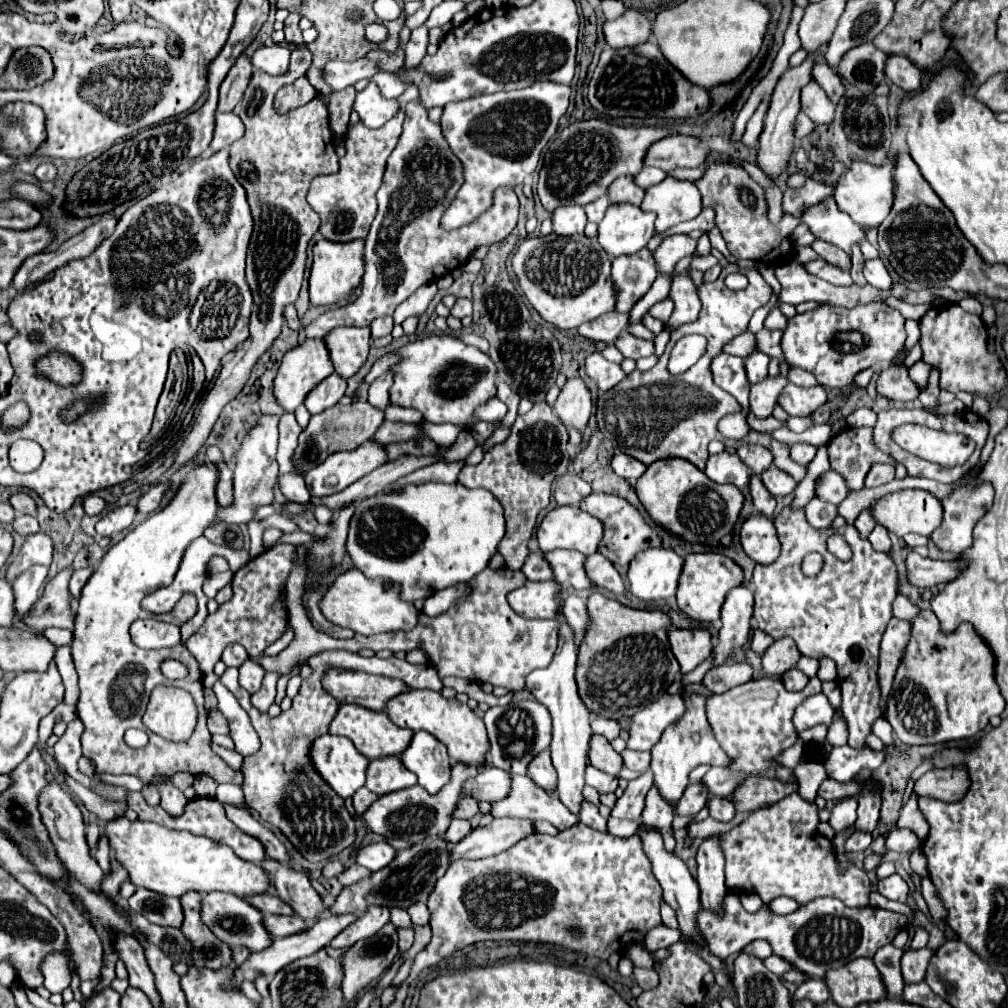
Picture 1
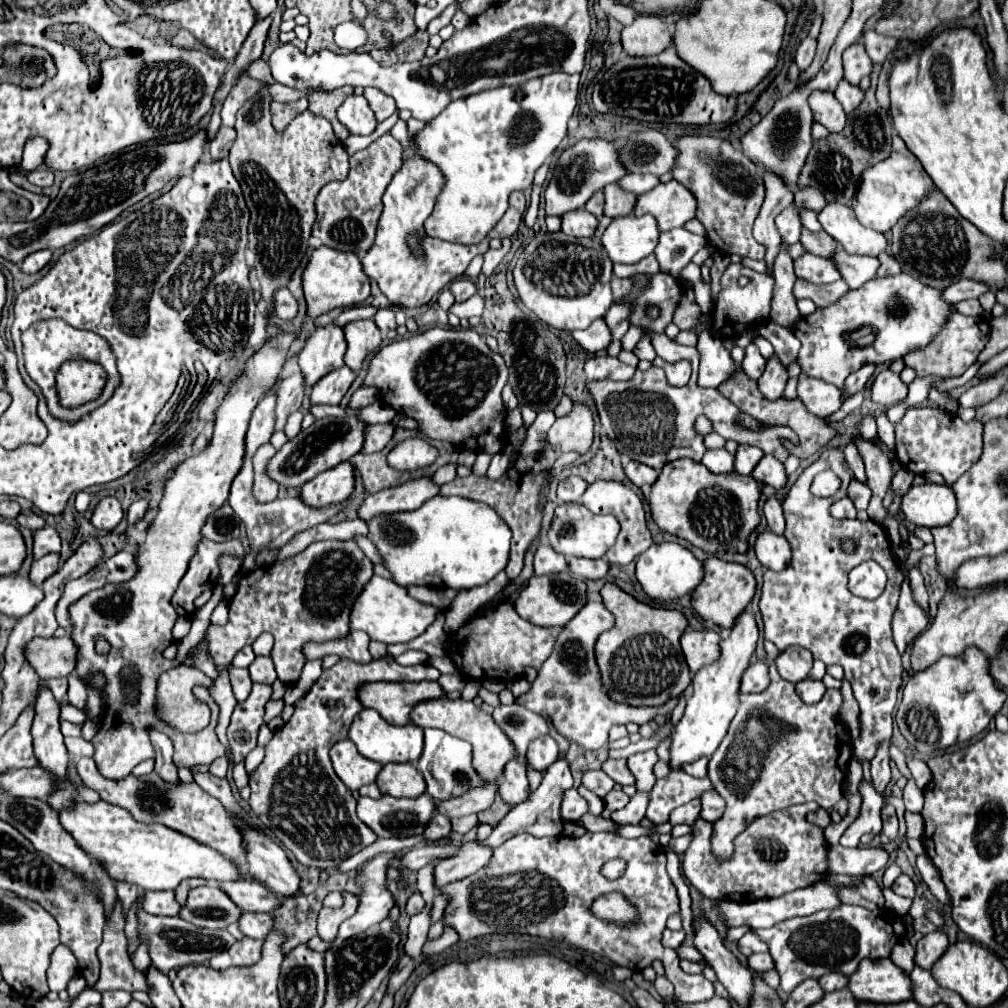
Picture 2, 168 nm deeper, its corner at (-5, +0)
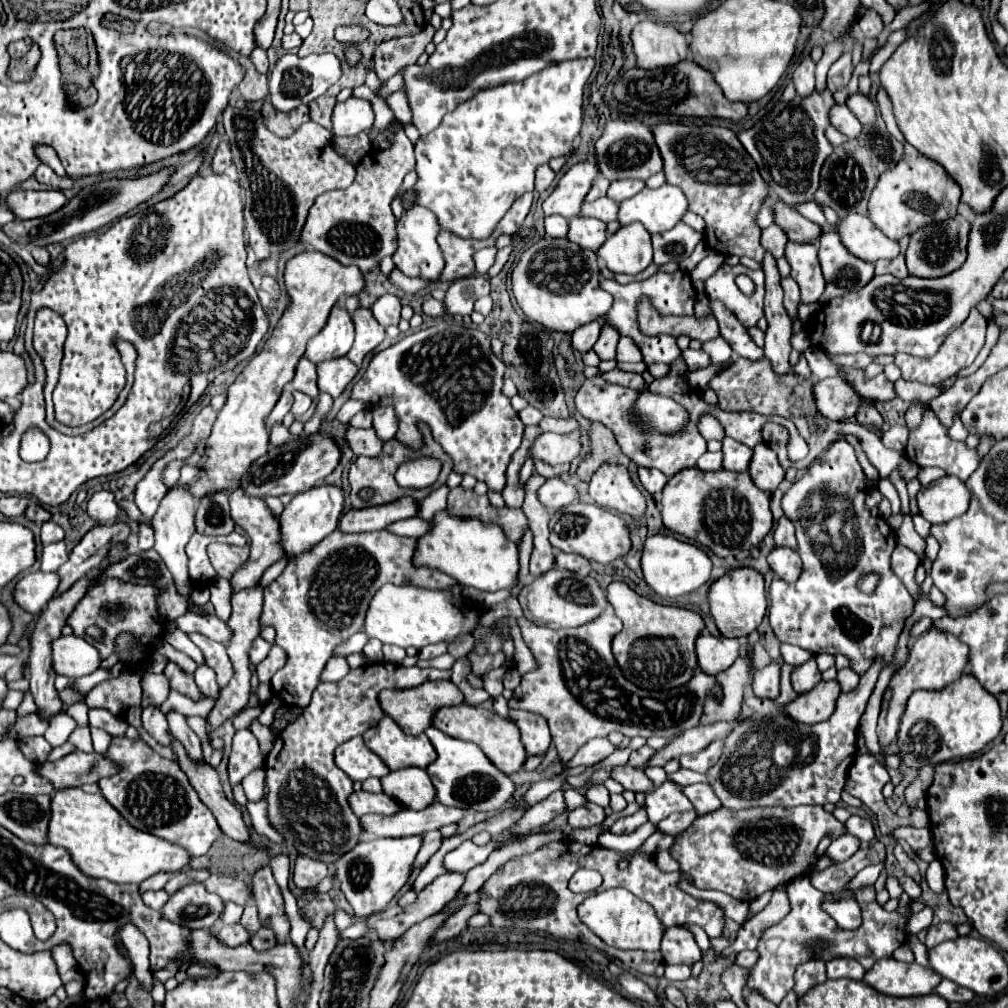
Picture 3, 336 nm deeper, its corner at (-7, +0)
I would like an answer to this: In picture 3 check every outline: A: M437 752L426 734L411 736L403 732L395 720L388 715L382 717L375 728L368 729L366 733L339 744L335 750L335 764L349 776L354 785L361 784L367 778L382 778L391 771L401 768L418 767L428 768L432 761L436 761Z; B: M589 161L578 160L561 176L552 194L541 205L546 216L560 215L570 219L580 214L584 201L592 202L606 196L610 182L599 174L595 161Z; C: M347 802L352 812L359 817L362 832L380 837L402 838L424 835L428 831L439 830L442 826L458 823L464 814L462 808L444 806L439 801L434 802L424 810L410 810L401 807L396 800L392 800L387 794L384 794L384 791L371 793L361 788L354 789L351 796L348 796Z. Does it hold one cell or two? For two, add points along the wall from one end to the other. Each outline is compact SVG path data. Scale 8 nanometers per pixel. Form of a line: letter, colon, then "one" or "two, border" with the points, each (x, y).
A: two, border (363, 735), (362, 739), (364, 742), (390, 771)
B: two, border (599, 174), (591, 182), (591, 186), (584, 197), (585, 200)
C: two, border (401, 807), (394, 814), (390, 815), (371, 812), (359, 817)

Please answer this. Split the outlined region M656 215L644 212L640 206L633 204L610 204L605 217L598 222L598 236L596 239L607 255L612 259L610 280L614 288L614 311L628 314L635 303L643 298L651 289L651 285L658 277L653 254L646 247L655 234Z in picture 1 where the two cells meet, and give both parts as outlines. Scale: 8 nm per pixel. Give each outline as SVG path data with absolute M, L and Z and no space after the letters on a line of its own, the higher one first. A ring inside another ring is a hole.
M610 204L606 210L605 217L601 222L598 222L598 236L596 239L599 245L611 259L618 256L632 255L636 252L643 251L643 248L649 244L649 240L655 234L655 219L656 215L651 212L644 212L640 206L633 204Z
M645 247L632 255L612 259L610 280L614 288L614 311L628 314L651 289L658 277L653 254Z

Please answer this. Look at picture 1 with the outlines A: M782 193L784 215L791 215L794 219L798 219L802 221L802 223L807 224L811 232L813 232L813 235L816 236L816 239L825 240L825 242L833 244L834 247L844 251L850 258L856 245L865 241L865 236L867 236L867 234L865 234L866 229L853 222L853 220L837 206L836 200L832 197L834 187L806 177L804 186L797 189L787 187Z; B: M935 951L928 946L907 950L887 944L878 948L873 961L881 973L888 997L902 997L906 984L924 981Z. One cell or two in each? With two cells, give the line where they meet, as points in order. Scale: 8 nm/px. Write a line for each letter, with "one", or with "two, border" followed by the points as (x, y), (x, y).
A: two, border (831, 197), (827, 196), (809, 207), (801, 216), (802, 220)
B: two, border (904, 950), (900, 957), (899, 965), (901, 975), (906, 983)

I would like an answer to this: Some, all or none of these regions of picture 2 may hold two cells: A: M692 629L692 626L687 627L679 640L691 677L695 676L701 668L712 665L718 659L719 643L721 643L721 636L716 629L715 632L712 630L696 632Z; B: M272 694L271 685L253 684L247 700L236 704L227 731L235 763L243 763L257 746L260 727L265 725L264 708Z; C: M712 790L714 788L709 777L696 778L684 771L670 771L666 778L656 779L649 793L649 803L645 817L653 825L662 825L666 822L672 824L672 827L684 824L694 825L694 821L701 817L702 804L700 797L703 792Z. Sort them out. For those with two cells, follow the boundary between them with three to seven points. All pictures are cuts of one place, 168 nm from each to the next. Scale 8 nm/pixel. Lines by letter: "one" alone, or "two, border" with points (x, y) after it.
A: one
B: one
C: two, border (699, 797), (694, 797), (687, 803), (676, 807), (669, 814), (668, 821)

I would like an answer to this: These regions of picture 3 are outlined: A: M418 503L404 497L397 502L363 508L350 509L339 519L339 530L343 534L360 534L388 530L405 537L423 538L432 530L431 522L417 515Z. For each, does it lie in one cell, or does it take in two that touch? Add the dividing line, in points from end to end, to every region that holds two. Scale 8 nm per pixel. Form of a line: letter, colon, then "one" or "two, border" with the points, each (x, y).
A: two, border (417, 515), (394, 521), (384, 528)

